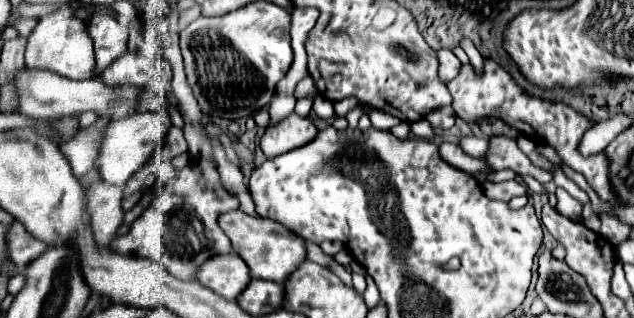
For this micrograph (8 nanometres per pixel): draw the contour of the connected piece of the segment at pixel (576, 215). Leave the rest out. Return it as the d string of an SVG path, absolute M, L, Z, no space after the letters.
M558 187L558 191L556 191L556 197L558 197L558 203L556 203L558 213L564 215L564 217L568 217L568 219L572 219L572 221L580 221L580 217L582 217L582 205L580 205L578 201L574 201L574 199L572 199L564 189L560 189L560 187Z

